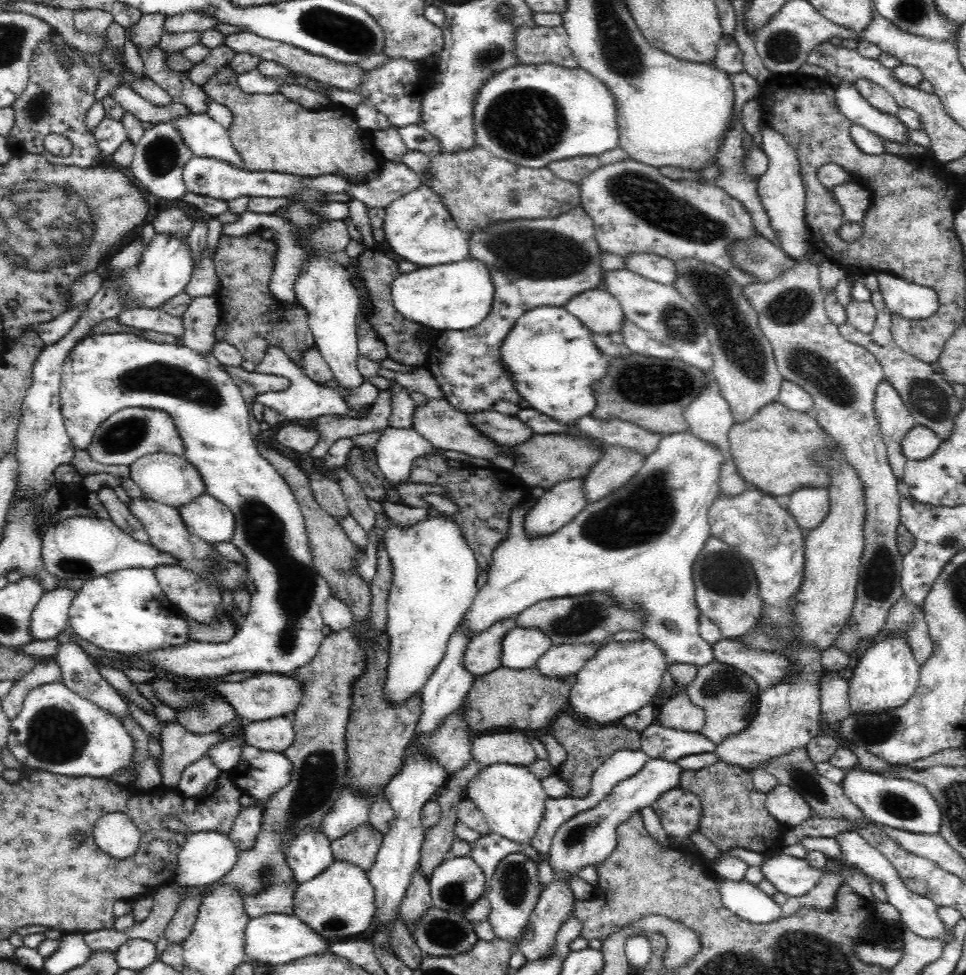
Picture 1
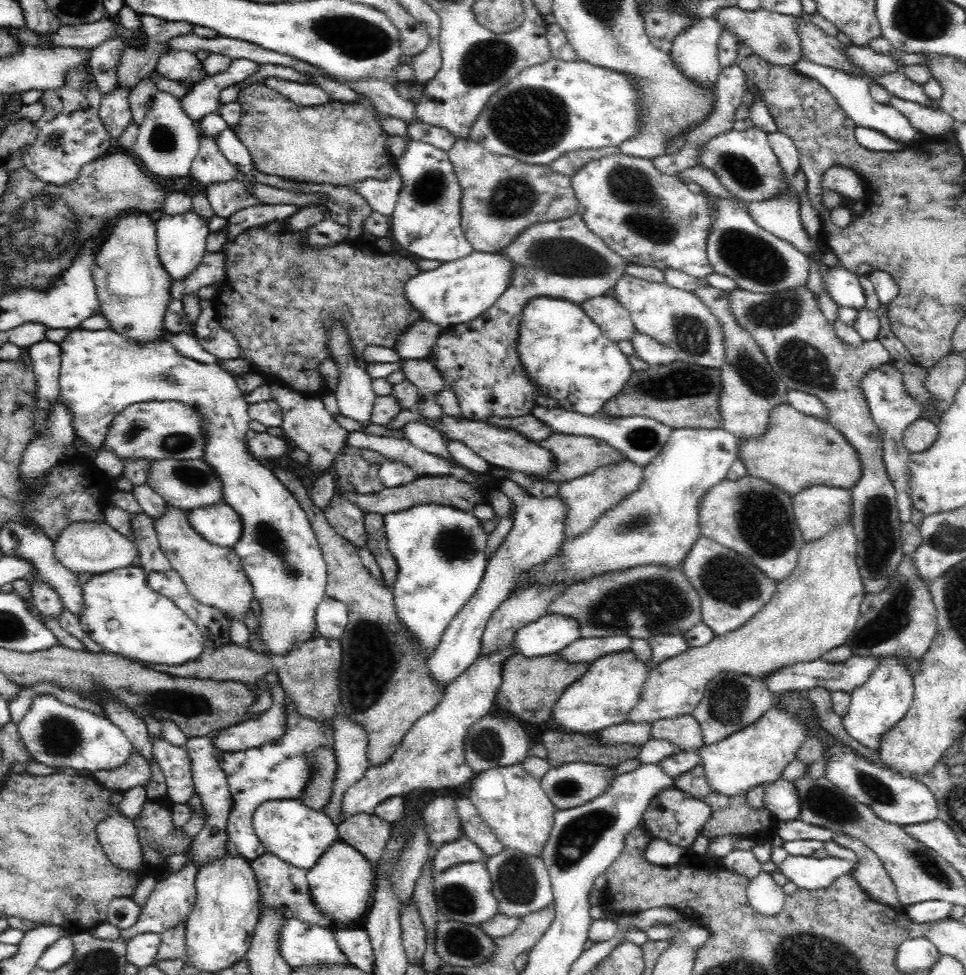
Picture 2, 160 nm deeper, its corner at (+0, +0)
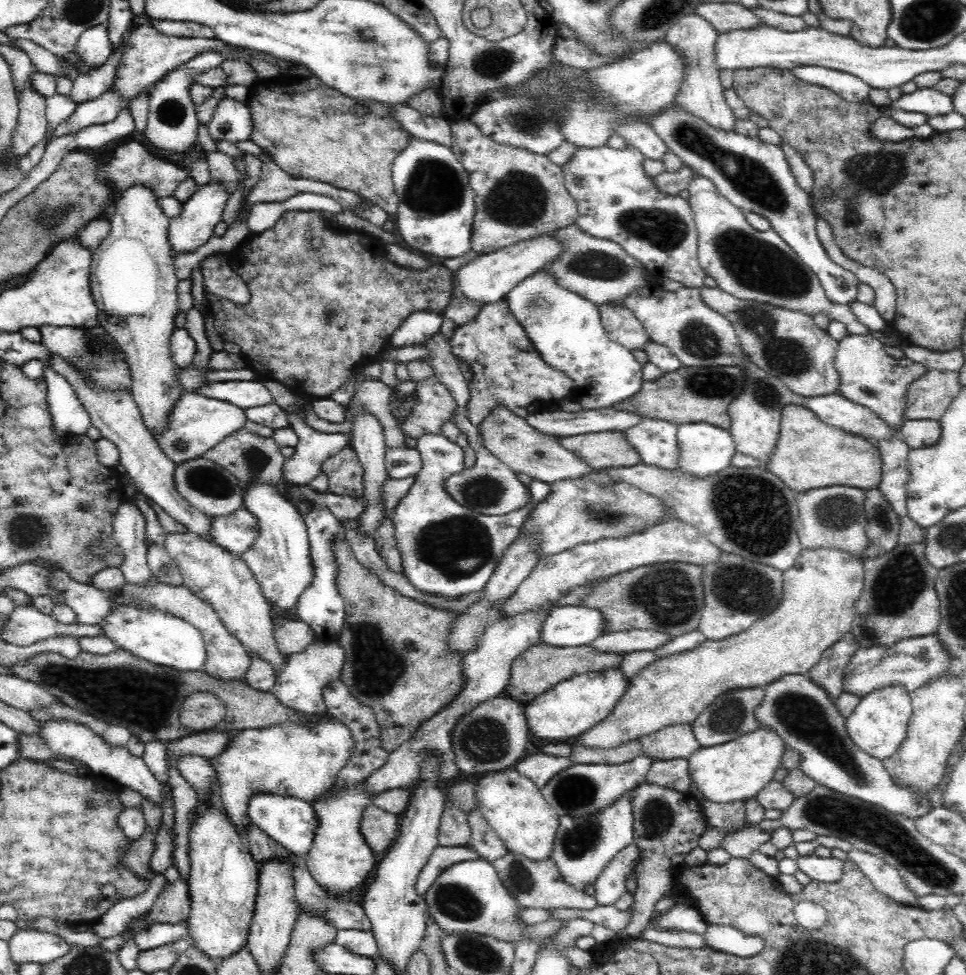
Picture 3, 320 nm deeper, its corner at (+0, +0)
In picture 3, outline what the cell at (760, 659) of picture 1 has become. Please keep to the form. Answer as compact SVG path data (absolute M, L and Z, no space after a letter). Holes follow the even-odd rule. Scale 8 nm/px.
M937 632L900 639L889 646L859 647L843 673L843 692L862 698L876 689L897 685L912 694L928 681L935 681L936 677L941 677L947 672L947 668L948 653L943 650Z

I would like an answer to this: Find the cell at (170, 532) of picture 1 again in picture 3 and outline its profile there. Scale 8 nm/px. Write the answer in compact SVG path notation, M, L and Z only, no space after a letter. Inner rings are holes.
M166 533L165 549L180 569L183 584L206 604L210 605L226 630L236 637L250 656L256 654L268 662L277 673L282 672L290 658L280 653L275 641L275 620L278 614L261 591L247 562L215 543L204 540L197 533Z

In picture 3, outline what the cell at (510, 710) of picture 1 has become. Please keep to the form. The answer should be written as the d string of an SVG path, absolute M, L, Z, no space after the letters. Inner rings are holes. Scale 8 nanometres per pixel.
M539 642L529 646L511 665L510 681L504 695L520 704L532 703L539 695L546 693L557 683L572 679L586 672L603 672L604 669L620 666L624 655L595 651L590 645L558 648Z

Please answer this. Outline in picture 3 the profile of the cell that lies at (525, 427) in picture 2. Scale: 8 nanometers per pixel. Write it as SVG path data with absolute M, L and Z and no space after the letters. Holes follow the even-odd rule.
M564 406L560 410L529 414L525 419L531 427L543 432L544 435L564 438L590 432L624 432L639 425L645 416L635 412L619 411L613 406L596 410L583 409L577 412L566 411Z

